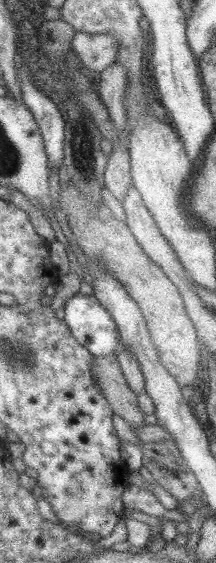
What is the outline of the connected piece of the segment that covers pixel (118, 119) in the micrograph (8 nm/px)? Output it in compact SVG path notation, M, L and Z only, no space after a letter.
M114 63L100 72L98 93L109 109L110 119L117 131L125 129L127 125L126 108L122 104L126 85L126 72L119 63Z

